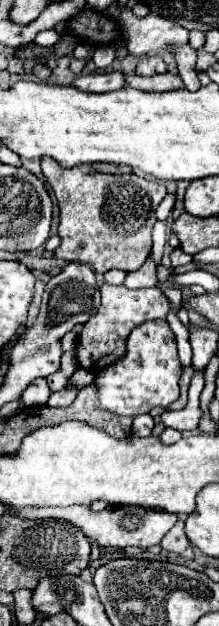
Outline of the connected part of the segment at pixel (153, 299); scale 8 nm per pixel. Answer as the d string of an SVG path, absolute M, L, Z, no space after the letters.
M100 285L102 293L102 305L86 325L82 325L82 331L78 333L78 345L76 345L76 361L82 369L88 369L90 373L100 373L104 365L112 365L122 353L126 353L126 337L132 331L132 327L156 319L166 317L170 313L170 301L164 297L164 293L158 287L148 289L128 289L126 285Z

